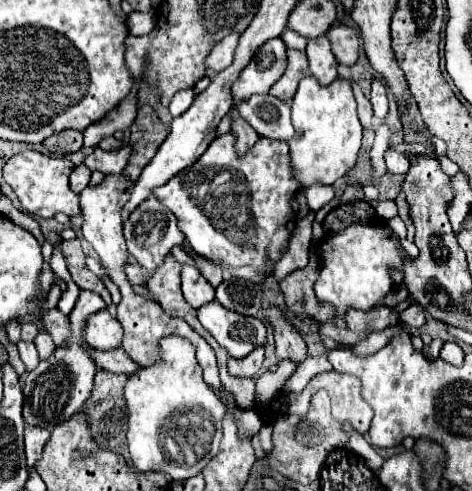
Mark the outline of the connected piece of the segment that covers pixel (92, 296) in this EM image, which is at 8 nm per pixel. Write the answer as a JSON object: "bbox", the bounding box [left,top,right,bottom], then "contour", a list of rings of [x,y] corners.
{"bbox":[23,290,105,428],"contour":[[[81,290],[79,300],[71,312],[71,340],[67,340],[67,344],[59,346],[47,360],[41,360],[39,366],[35,370],[31,370],[25,378],[23,384],[23,418],[25,424],[31,426],[41,426],[41,428],[55,428],[57,424],[69,420],[71,416],[75,416],[83,404],[87,402],[87,398],[91,396],[93,390],[93,376],[95,376],[95,362],[91,360],[89,352],[81,346],[83,342],[83,324],[87,320],[87,316],[91,316],[93,312],[99,312],[105,308],[105,302],[99,294],[91,292],[91,290]]]}

